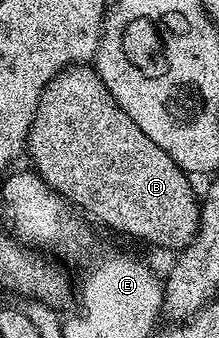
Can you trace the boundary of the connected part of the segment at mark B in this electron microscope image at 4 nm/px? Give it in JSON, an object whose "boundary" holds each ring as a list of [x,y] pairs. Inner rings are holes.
{"boundary":[[[89,64],[72,65],[70,68],[62,70],[46,85],[45,91],[42,92],[38,100],[36,115],[32,119],[32,127],[26,136],[26,153],[28,158],[30,157],[31,163],[34,164],[31,165],[33,172],[37,173],[40,179],[44,179],[44,183],[52,191],[60,194],[71,206],[79,205],[88,216],[95,217],[100,224],[107,225],[108,228],[115,229],[116,232],[123,233],[126,237],[135,237],[138,241],[147,241],[148,244],[159,245],[162,249],[181,251],[190,244],[190,240],[196,235],[200,197],[199,194],[194,194],[194,189],[190,186],[191,178],[173,161],[168,155],[168,151],[160,151],[160,147],[156,147],[156,143],[152,143],[152,139],[148,139],[148,135],[144,135],[144,131],[140,131],[140,127],[136,127],[136,123],[132,123],[132,119],[128,119],[128,115],[119,107],[116,99],[112,99],[108,87],[104,87],[97,68],[91,67]]]}

